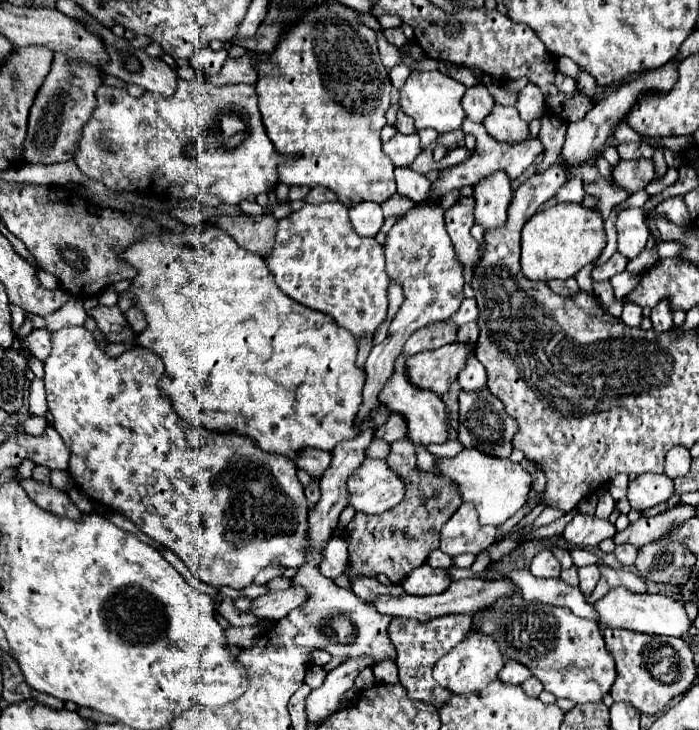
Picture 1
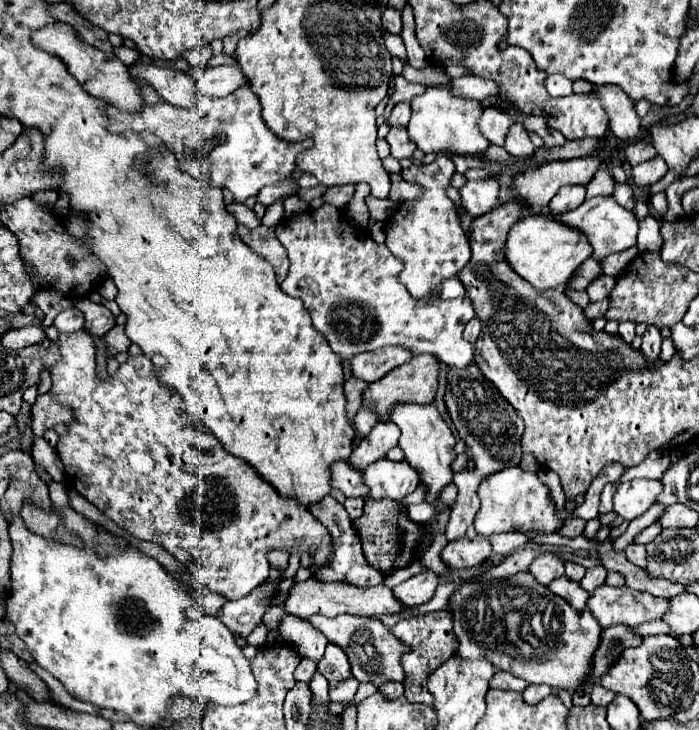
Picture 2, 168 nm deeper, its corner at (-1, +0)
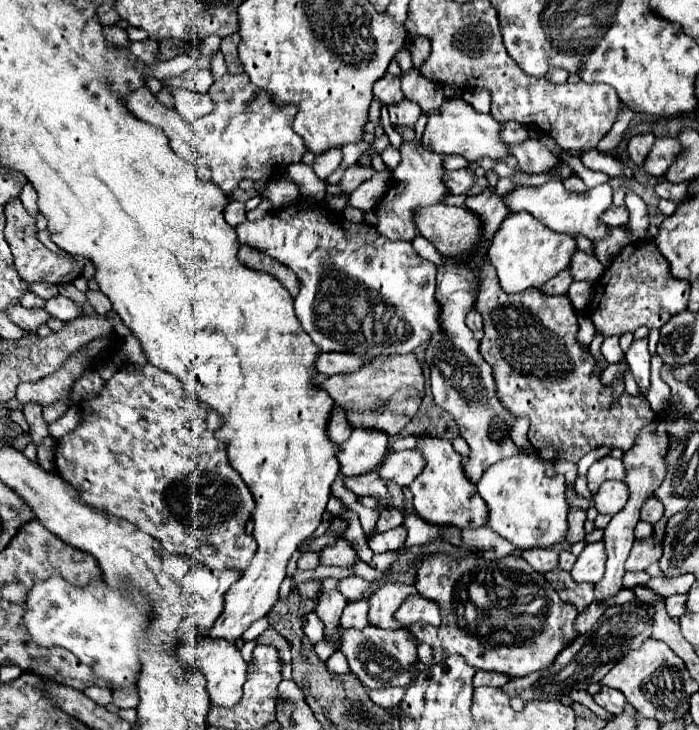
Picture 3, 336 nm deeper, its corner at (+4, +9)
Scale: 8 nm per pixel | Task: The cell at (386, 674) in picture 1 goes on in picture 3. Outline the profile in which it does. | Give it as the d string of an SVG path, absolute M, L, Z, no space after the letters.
M379 688L379 690L371 690L369 696L375 704L383 706L383 708L395 708L401 698L403 698L403 688Z

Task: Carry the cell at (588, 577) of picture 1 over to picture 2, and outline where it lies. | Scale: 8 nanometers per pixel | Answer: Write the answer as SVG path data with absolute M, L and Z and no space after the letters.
M592 567L586 571L584 579L580 581L580 585L586 589L586 591L594 591L598 585L604 585L606 583L606 575L608 571L604 567Z

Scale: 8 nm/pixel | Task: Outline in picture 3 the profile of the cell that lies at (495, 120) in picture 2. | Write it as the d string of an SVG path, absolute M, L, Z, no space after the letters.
M505 122L501 130L501 140L511 146L519 146L527 140L527 128L519 122Z

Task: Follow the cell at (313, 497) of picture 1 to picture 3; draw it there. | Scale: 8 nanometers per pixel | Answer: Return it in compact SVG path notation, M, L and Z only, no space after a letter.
M339 538L335 546L325 548L319 556L321 556L321 564L327 566L353 566L357 562L357 554L345 538Z

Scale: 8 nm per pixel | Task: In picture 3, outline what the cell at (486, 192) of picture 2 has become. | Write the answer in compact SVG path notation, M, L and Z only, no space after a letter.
M455 170L455 172L447 172L447 176L443 176L443 182L447 184L447 190L451 194L467 194L469 186L473 184L473 174L469 174L467 170Z

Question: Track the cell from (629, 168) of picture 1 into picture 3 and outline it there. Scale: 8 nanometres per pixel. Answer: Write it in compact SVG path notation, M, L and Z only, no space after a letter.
M657 138L643 164L643 170L655 178L663 178L663 172L667 172L667 168L677 160L679 152L683 152L683 146L679 146L677 138Z

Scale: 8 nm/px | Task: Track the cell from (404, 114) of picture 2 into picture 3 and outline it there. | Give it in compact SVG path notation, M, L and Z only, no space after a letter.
M385 74L383 80L377 80L377 82L375 82L375 88L373 88L373 96L375 96L375 100L379 100L381 104L397 104L397 102L401 102L405 96L403 96L403 92L401 92L399 76Z

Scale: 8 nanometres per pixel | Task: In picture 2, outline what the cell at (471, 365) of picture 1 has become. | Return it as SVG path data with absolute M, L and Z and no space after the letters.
M322 205L318 209L308 209L302 215L288 217L278 223L278 239L288 251L290 259L290 271L284 285L284 291L290 297L300 297L308 313L312 315L314 327L324 333L324 337L330 341L330 347L334 353L338 353L342 359L354 357L364 351L374 351L384 345L402 345L408 347L414 355L420 353L432 353L440 361L444 361L450 367L466 369L474 363L474 349L472 343L464 341L462 331L466 323L474 317L474 309L468 297L464 299L450 299L450 301L416 301L410 297L406 287L396 279L402 261L392 257L388 253L386 245L374 243L368 233L362 233L348 225L348 221L342 217L342 213L332 205Z

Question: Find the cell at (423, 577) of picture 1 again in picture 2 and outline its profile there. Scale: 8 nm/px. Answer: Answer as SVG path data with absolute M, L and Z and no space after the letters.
M424 571L424 573L420 573L420 575L414 575L414 577L410 577L408 581L396 585L396 587L392 589L392 593L394 593L394 597L396 597L398 601L402 601L404 605L412 607L412 605L428 603L428 601L432 599L438 583L440 583L440 579L438 579L436 573Z

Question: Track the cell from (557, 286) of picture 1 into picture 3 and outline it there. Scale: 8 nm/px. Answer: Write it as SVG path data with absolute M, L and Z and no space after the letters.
M573 282L573 284L571 284L567 296L569 296L569 300L573 302L573 308L575 308L577 312L585 310L587 304L591 302L591 288L593 288L593 284L587 284L587 282Z

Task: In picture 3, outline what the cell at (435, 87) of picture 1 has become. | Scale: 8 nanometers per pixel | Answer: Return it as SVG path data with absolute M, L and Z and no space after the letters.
M445 100L445 104L439 108L439 114L429 114L429 122L423 134L423 142L439 154L459 154L467 160L469 166L483 158L491 160L503 160L511 156L509 146L499 140L501 124L491 114L477 114L467 102L463 100Z

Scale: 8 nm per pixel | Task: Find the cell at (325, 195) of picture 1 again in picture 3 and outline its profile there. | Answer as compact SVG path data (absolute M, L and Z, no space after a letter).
M353 164L345 170L345 178L339 182L341 190L345 194L351 194L355 188L359 188L365 180L369 180L375 174L373 166L361 166L361 164Z

